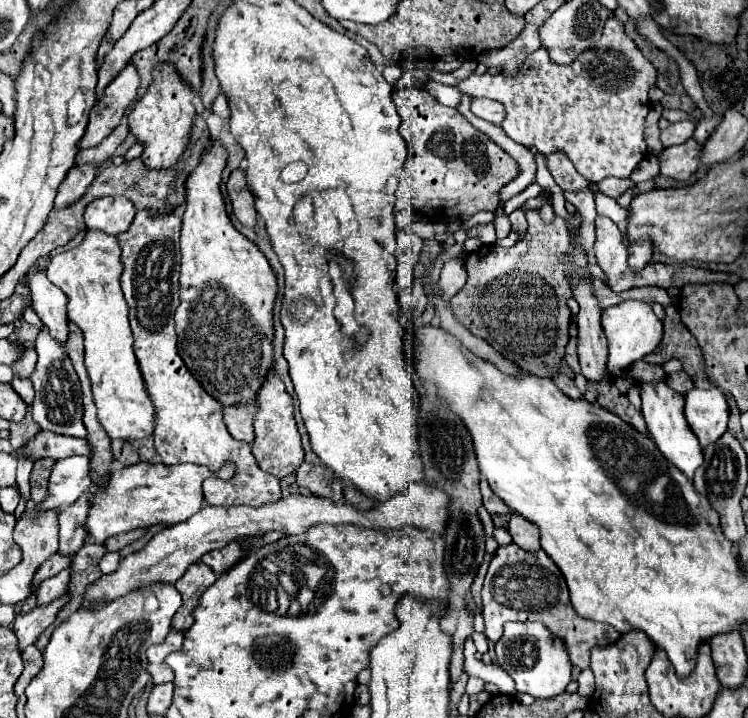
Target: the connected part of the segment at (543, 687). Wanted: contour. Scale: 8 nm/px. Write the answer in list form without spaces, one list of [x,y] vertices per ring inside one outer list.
[[[508,622],[508,624],[504,624],[504,634],[494,644],[494,652],[496,652],[496,660],[498,660],[500,668],[506,670],[514,678],[516,690],[526,692],[534,698],[554,698],[554,696],[562,694],[566,690],[566,686],[570,684],[570,680],[572,680],[572,662],[570,662],[564,640],[558,638],[556,634],[552,634],[540,622]]]

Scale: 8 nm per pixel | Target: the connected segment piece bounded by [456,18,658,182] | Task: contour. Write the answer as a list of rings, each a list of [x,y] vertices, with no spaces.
[[[608,18],[600,42],[584,50],[568,66],[550,60],[548,50],[542,46],[528,54],[524,64],[514,76],[510,74],[470,74],[466,80],[458,82],[458,90],[470,98],[492,98],[506,106],[506,120],[502,122],[504,132],[524,146],[536,146],[542,154],[564,152],[574,168],[588,180],[600,182],[608,176],[628,178],[632,170],[646,158],[648,148],[644,142],[646,116],[650,112],[648,90],[656,84],[656,68],[638,50],[634,40],[624,32],[624,24],[618,18]]]

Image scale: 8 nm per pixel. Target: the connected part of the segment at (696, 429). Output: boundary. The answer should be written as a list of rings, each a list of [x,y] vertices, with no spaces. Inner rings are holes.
[[[692,388],[686,392],[684,416],[690,430],[698,436],[700,446],[706,448],[726,432],[728,402],[718,388]]]

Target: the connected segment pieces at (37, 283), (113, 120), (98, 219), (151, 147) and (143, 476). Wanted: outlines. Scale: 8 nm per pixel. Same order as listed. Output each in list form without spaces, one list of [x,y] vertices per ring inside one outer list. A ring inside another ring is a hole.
[[[46,272],[32,276],[28,286],[32,286],[34,312],[46,324],[52,338],[64,346],[68,340],[68,298],[56,286],[52,286],[52,282],[48,282]]]
[[[126,66],[118,72],[118,76],[106,86],[102,100],[98,100],[90,110],[90,120],[84,136],[80,138],[80,148],[98,146],[100,140],[114,130],[126,106],[136,100],[138,84],[140,78],[136,78],[136,70],[132,70],[132,66]]]
[[[102,196],[92,200],[84,210],[84,222],[88,230],[102,230],[106,234],[120,234],[128,230],[136,208],[124,196]]]
[[[164,62],[156,64],[156,72],[152,74],[152,78],[154,80],[148,86],[146,94],[134,102],[132,112],[128,114],[128,126],[130,132],[136,136],[136,140],[144,144],[144,152],[142,152],[144,164],[148,168],[162,170],[176,164],[184,152],[192,128],[192,120],[196,114],[192,104],[196,94],[172,64],[164,64]]]
[[[136,462],[126,466],[118,472],[110,474],[108,486],[98,488],[94,494],[94,502],[90,504],[88,514],[88,532],[94,536],[96,544],[106,542],[106,538],[116,536],[120,532],[130,532],[136,528],[150,528],[154,524],[174,526],[178,522],[186,522],[192,514],[202,508],[202,482],[206,478],[232,478],[234,466],[228,462],[216,474],[206,466],[196,464],[150,464],[150,462]]]

